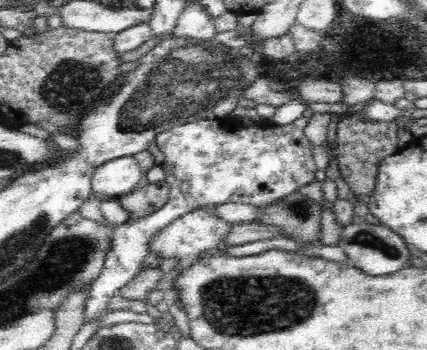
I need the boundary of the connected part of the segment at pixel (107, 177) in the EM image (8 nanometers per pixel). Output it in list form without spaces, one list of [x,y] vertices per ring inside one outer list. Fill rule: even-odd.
[[[124,156],[102,164],[92,176],[92,192],[100,200],[128,195],[142,183],[143,171],[134,156]]]

